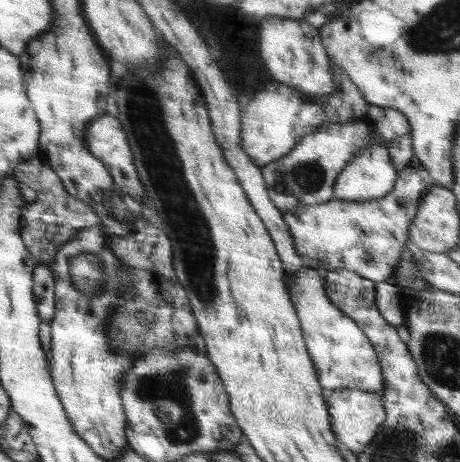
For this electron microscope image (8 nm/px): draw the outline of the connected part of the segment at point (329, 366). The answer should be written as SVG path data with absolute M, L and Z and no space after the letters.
M304 266L292 277L286 275L286 287L289 291L291 302L297 311L297 316L303 333L303 340L310 359L316 368L320 388L324 392L342 389L356 389L368 393L378 394L381 397L384 378L381 365L374 347L368 341L366 334L361 327L343 311L340 311L327 296L325 291L325 280L314 268Z

